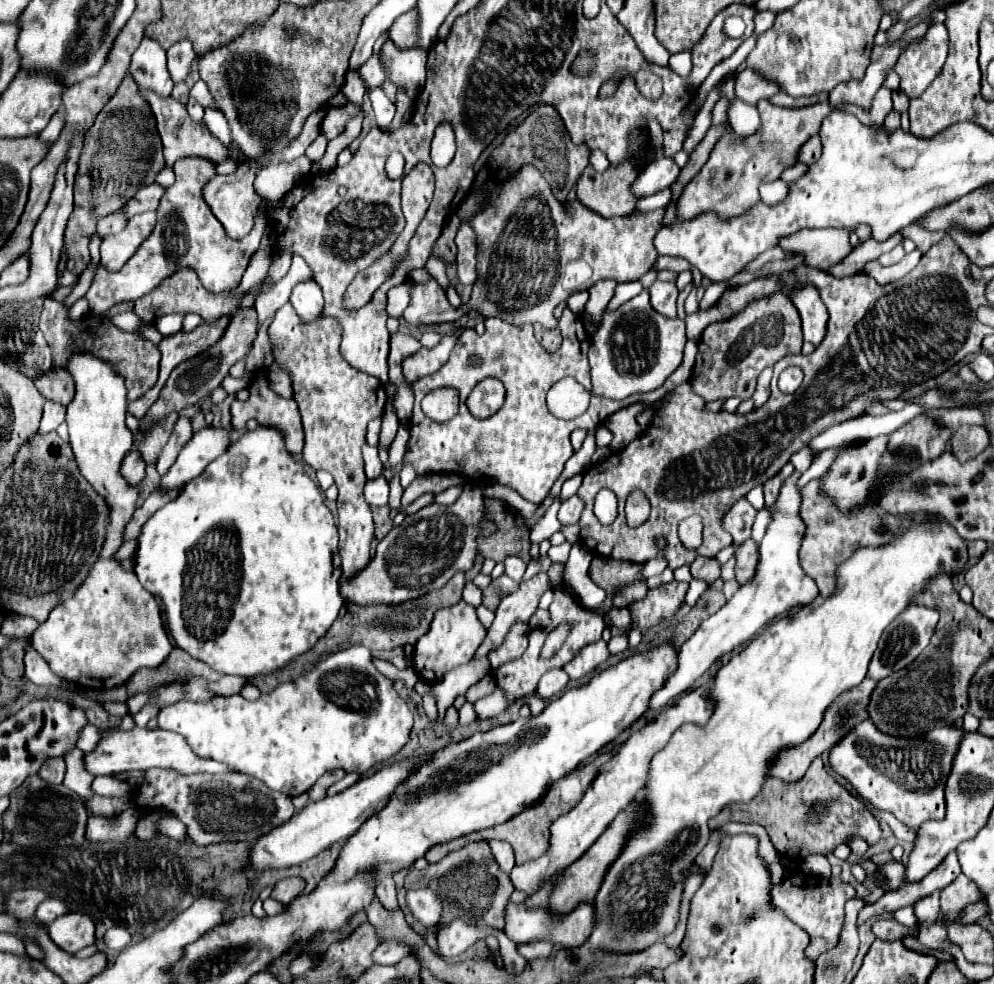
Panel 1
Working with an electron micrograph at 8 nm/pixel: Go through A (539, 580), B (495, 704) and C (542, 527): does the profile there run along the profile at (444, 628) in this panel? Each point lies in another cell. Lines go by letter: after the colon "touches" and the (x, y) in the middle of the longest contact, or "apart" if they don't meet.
A: touches (480, 643)
B: apart
C: apart

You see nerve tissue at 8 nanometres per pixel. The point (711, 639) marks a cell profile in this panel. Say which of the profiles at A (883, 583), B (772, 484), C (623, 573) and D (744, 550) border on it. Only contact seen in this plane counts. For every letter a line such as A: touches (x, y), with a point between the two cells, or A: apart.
A: touches (775, 619)
B: touches (780, 488)
C: apart
D: touches (755, 565)

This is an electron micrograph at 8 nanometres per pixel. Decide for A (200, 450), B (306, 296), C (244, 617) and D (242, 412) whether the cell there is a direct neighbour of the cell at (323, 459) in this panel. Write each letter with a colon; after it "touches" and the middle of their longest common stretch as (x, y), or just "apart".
A: apart
B: touches (297, 315)
C: touches (338, 546)
D: touches (301, 420)

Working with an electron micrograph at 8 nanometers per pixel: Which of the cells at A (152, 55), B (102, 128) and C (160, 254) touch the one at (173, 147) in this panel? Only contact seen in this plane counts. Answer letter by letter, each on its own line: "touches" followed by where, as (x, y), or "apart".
A: touches (153, 91)
B: touches (155, 124)
C: touches (193, 156)

